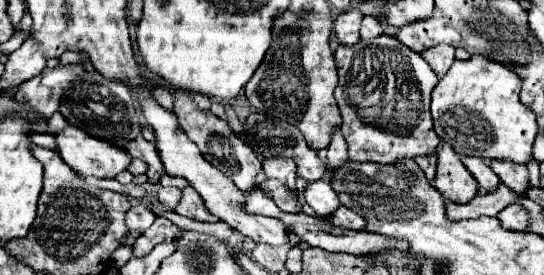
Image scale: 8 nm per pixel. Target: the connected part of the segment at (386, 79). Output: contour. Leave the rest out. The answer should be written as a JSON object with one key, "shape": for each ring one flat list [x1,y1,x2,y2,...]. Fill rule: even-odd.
{"shape":[[382,33,370,41,358,41,354,47,338,45,334,57,340,77,334,97,342,113,342,133,350,159,394,163,402,157,436,151,440,139,432,127,430,93,438,77,422,55]]}

